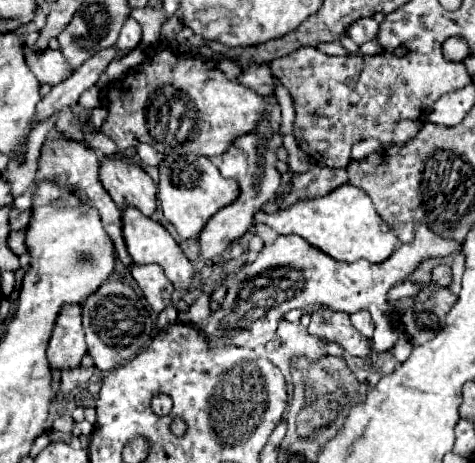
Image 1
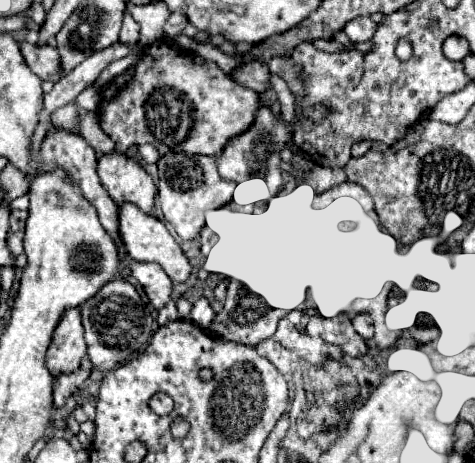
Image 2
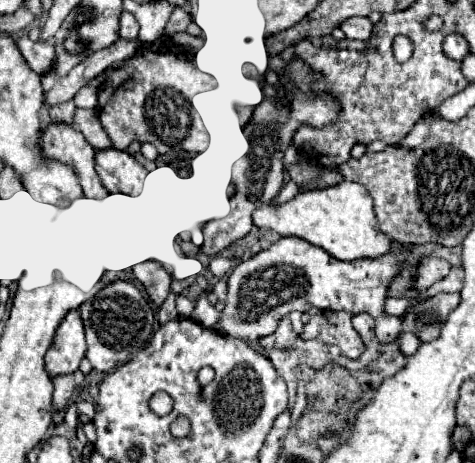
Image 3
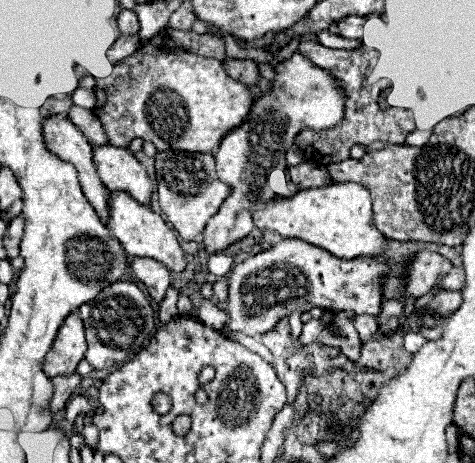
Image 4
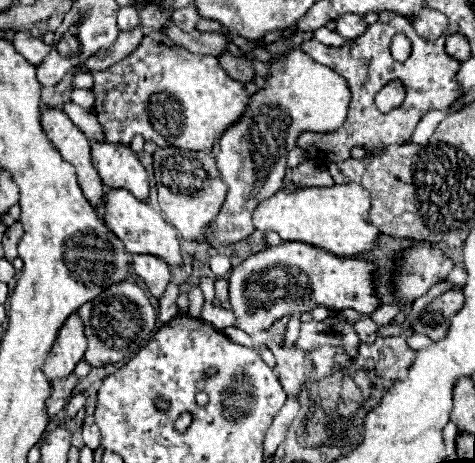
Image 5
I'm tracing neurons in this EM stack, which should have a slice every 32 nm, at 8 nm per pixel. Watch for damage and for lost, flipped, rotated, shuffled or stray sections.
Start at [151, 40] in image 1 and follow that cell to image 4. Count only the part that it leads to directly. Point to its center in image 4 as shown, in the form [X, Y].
[154, 17]

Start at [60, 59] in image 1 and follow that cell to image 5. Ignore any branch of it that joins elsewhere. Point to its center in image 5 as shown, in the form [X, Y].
[34, 49]

